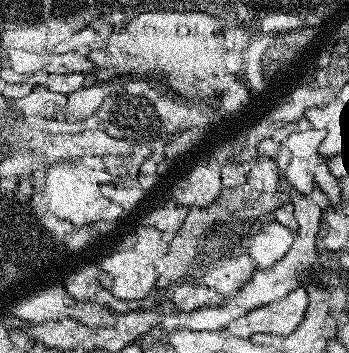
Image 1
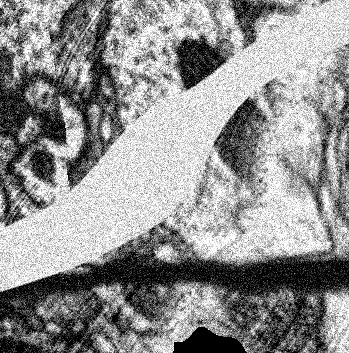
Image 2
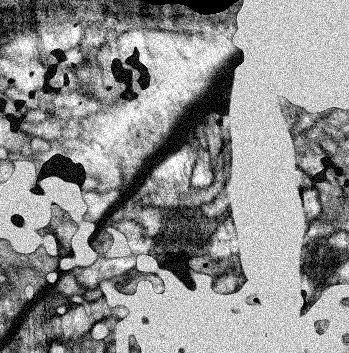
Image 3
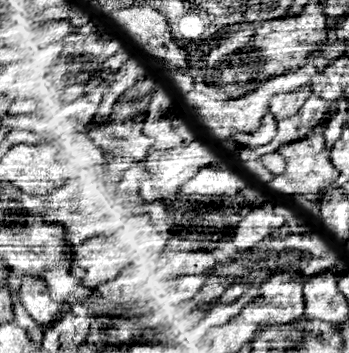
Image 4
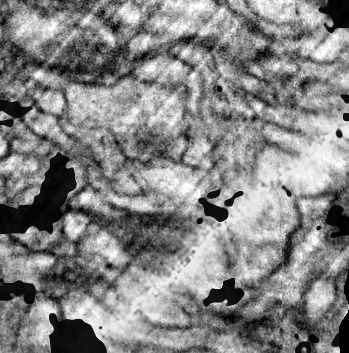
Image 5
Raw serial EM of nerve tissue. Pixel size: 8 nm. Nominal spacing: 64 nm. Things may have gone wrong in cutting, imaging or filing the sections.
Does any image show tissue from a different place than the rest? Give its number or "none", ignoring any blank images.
2

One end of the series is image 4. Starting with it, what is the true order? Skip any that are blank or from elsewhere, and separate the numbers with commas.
4, 5, 3, 1

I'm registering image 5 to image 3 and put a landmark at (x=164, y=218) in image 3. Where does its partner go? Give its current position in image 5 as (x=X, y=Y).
(x=184, y=228)

